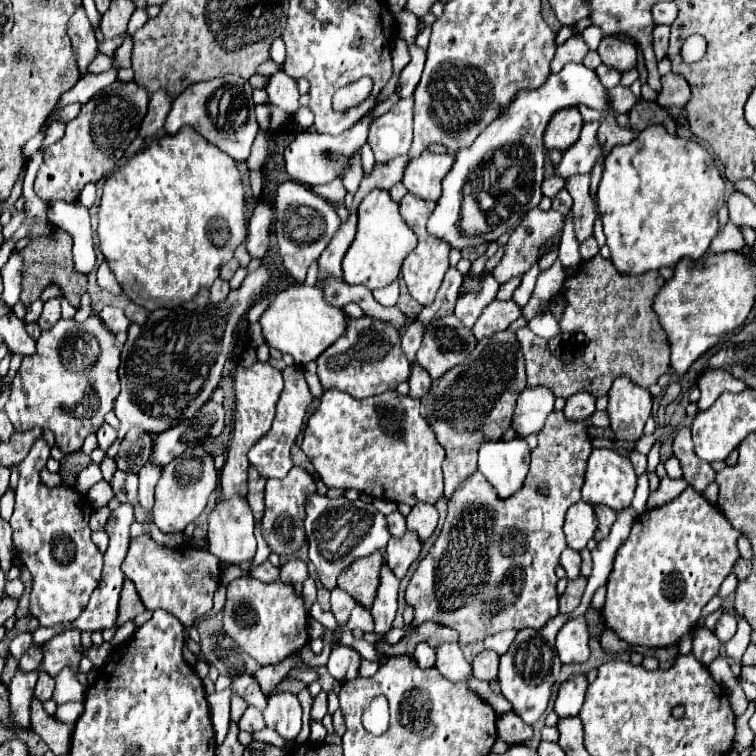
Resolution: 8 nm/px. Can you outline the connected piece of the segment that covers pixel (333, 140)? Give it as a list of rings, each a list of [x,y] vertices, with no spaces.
[[[361,119],[355,123],[349,131],[333,137],[323,135],[317,131],[301,131],[297,133],[295,141],[285,149],[285,165],[291,177],[301,177],[303,181],[315,183],[315,181],[331,181],[335,177],[341,177],[343,167],[347,165],[349,157],[361,149],[361,145],[367,141],[367,129],[371,125],[371,119]]]

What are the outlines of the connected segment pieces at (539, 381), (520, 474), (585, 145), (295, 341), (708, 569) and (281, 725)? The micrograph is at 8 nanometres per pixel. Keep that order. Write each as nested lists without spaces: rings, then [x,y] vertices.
[[[595,255],[589,261],[583,261],[581,267],[577,269],[577,273],[573,277],[569,277],[565,281],[565,289],[563,289],[563,297],[567,299],[567,307],[565,313],[561,317],[561,327],[563,333],[567,331],[581,331],[587,335],[587,347],[585,351],[575,357],[573,361],[561,361],[559,357],[555,357],[549,349],[547,349],[547,341],[537,337],[533,331],[529,329],[521,329],[517,331],[517,339],[521,343],[521,351],[525,353],[525,367],[527,367],[527,385],[529,387],[549,387],[557,397],[563,395],[565,399],[571,397],[573,393],[577,393],[579,389],[589,389],[595,397],[605,395],[611,389],[611,383],[615,377],[621,375],[629,375],[637,385],[641,387],[649,387],[653,383],[657,383],[657,379],[661,377],[661,373],[665,373],[669,369],[669,343],[667,343],[667,335],[661,329],[657,315],[653,313],[653,297],[657,295],[657,291],[663,287],[665,279],[659,275],[659,271],[649,271],[643,275],[621,275],[611,259],[603,259],[601,255]]]
[[[485,439],[479,447],[479,471],[493,483],[501,499],[513,495],[529,471],[531,449],[525,439]]]
[[[599,121],[585,123],[583,129],[581,129],[579,139],[573,143],[573,147],[569,147],[563,153],[563,159],[557,165],[557,173],[563,179],[569,179],[575,173],[591,171],[593,165],[601,159],[603,145],[597,139],[597,129],[599,129]]]
[[[295,283],[295,285],[289,285],[287,289],[275,293],[269,307],[261,315],[259,325],[263,329],[263,337],[265,337],[267,345],[275,347],[283,353],[289,353],[297,365],[315,361],[347,329],[343,309],[329,305],[319,287],[311,287],[305,283]]]
[[[687,487],[679,497],[661,507],[645,511],[635,519],[627,541],[617,551],[607,581],[603,621],[629,645],[665,647],[677,643],[687,631],[695,629],[701,609],[717,595],[721,581],[733,571],[737,559],[741,559],[737,549],[737,539],[741,535],[743,531],[733,529],[723,511],[693,487]]]
[[[271,693],[263,717],[267,727],[285,739],[295,739],[301,731],[301,705],[293,693]]]

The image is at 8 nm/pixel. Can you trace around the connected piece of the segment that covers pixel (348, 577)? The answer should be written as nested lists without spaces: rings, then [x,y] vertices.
[[[375,551],[373,555],[367,555],[365,559],[353,561],[351,567],[341,571],[337,587],[347,591],[359,605],[369,609],[377,593],[381,563],[385,563],[383,551]]]

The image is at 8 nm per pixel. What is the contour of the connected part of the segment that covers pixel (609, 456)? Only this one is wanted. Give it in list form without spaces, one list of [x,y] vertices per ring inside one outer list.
[[[607,447],[593,449],[593,453],[589,457],[589,463],[587,463],[585,485],[583,485],[583,491],[581,491],[583,501],[587,501],[591,505],[603,503],[603,505],[607,505],[615,511],[623,511],[631,505],[635,487],[637,487],[637,475],[633,471],[633,465],[631,465],[629,457],[623,457],[615,449],[607,449]]]

